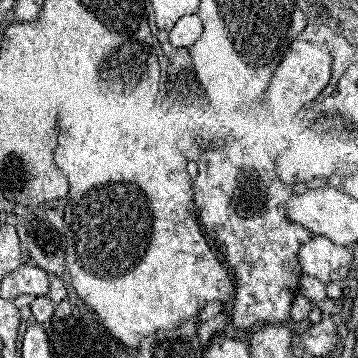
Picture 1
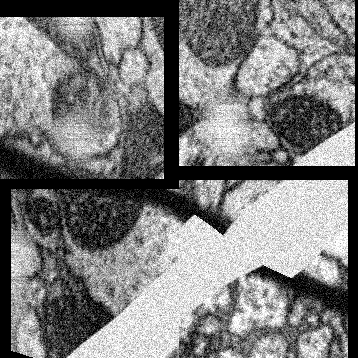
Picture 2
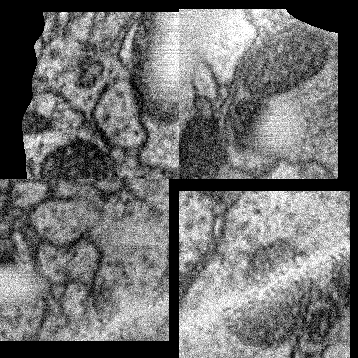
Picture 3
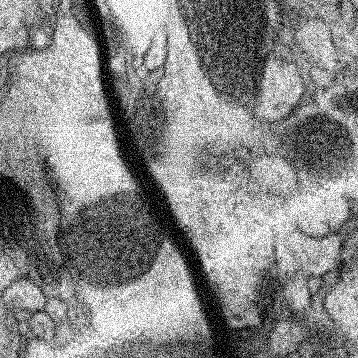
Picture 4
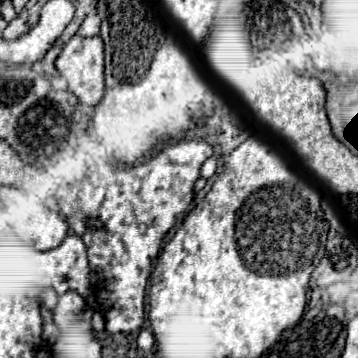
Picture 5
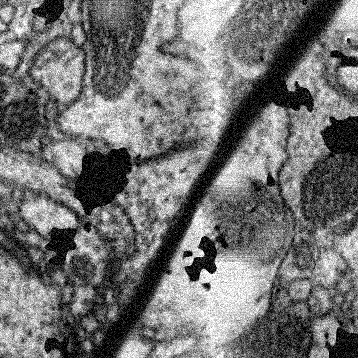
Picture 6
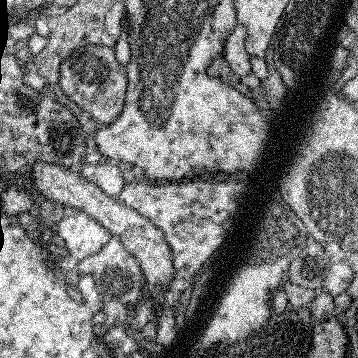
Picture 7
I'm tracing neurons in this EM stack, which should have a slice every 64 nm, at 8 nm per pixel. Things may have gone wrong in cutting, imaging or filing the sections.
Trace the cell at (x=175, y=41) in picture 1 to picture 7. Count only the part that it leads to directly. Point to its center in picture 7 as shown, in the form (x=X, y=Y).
(x=234, y=55)

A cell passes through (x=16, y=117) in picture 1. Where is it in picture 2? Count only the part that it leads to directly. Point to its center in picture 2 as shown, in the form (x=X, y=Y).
(x=47, y=56)

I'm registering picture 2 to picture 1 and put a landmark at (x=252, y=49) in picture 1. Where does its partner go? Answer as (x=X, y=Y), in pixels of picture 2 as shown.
(x=210, y=45)

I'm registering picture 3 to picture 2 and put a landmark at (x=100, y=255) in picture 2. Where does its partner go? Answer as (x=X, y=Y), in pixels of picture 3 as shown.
(x=257, y=352)

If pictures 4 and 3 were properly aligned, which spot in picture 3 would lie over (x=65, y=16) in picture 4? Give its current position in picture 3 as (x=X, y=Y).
(x=332, y=65)

